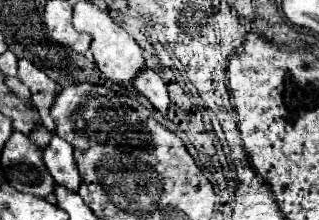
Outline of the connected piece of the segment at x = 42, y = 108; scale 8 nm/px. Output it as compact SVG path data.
M18 59L18 79L30 89L32 93L32 103L36 105L42 125L50 131L54 131L54 121L50 117L50 105L54 101L54 95L60 91L60 87L42 71L38 69L32 61L28 59Z

